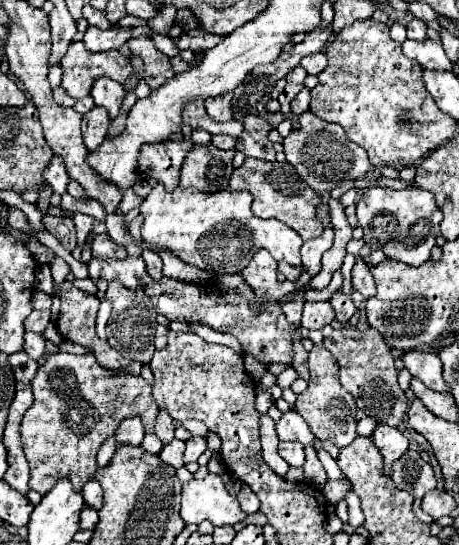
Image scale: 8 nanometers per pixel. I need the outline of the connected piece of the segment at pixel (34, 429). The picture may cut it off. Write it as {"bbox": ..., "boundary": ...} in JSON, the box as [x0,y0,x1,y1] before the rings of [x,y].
{"bbox":[21,355,157,495],"boundary":[[[51,355],[33,377],[33,405],[21,421],[23,451],[31,469],[29,487],[45,495],[59,479],[71,479],[81,491],[95,477],[101,443],[115,433],[119,423],[139,415],[145,431],[153,433],[157,411],[151,385],[143,377],[103,369],[93,355]]]}

